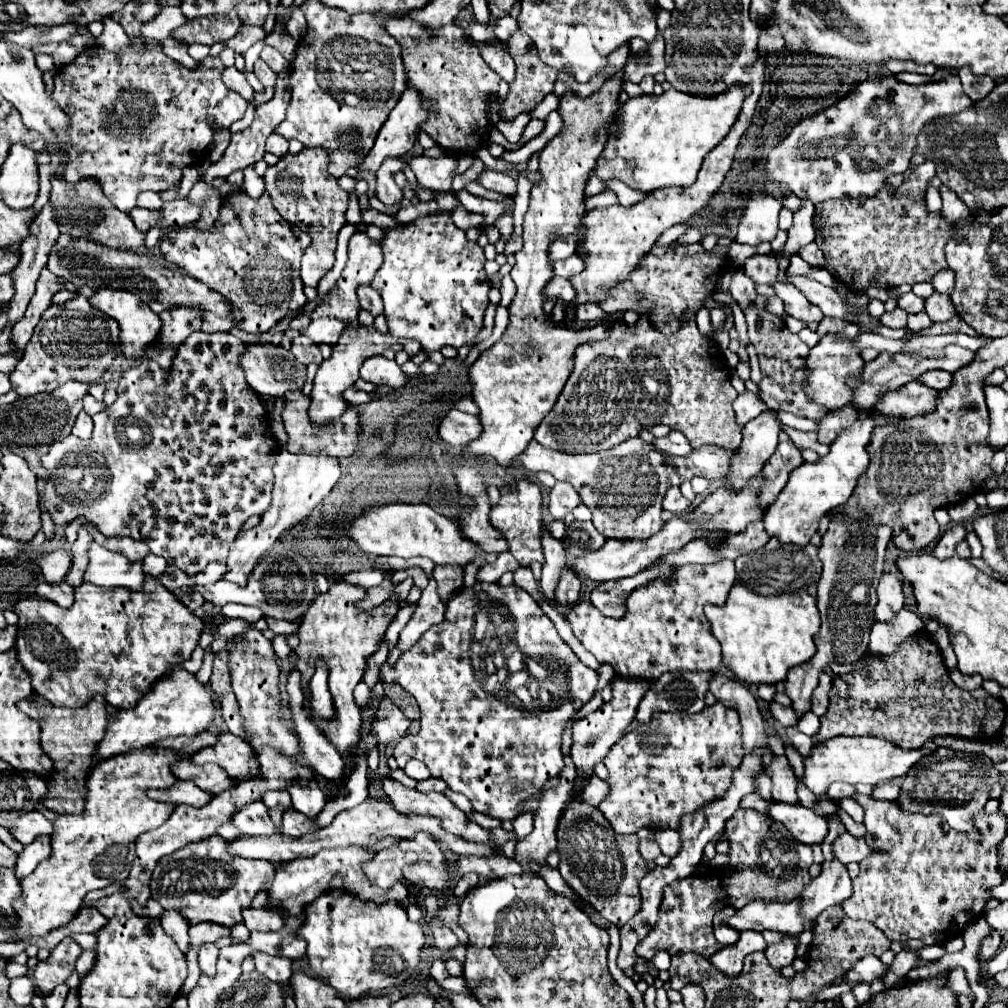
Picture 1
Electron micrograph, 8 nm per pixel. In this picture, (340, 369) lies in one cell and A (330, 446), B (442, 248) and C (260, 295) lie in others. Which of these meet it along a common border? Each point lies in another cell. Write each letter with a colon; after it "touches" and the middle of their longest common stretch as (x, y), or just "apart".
A: touches (324, 425)
B: touches (406, 337)
C: apart

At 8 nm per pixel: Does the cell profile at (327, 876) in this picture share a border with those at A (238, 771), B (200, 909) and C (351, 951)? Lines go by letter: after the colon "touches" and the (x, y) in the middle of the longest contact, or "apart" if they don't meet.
A: apart
B: touches (242, 912)
C: touches (367, 899)

